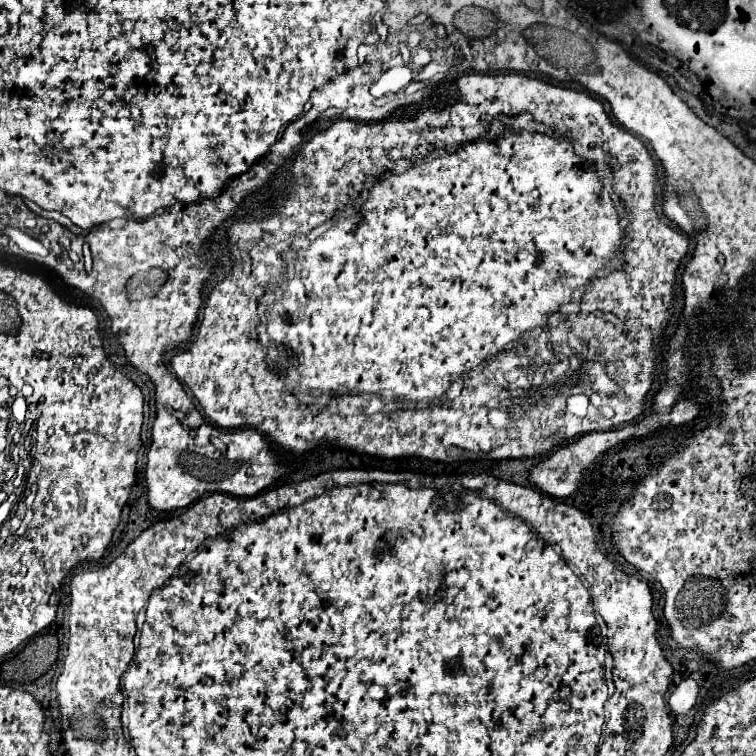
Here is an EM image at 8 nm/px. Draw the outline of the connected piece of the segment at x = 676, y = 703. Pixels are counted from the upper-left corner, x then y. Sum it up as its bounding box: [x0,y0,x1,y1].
[667,678,699,714]

